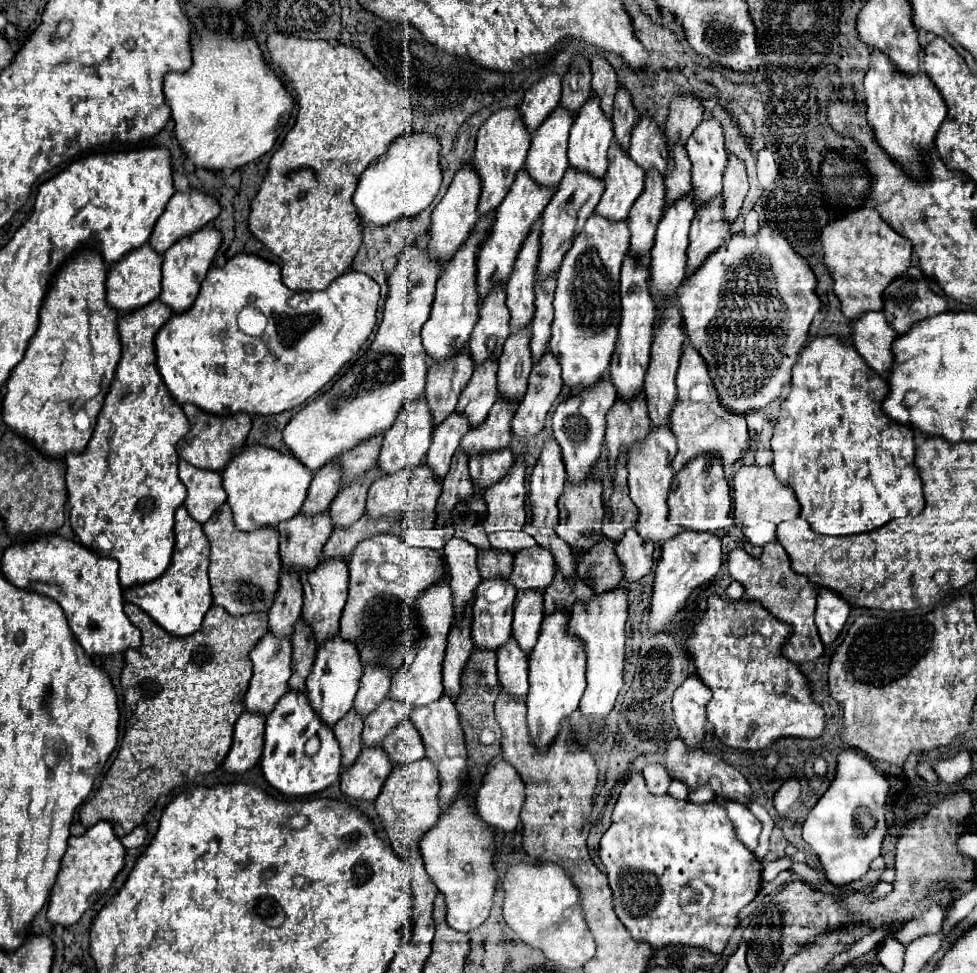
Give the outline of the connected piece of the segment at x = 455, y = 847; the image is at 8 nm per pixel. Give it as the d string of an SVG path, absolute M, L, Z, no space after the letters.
M461 794L447 812L441 812L437 826L423 836L419 846L431 882L445 896L447 924L465 934L481 926L489 916L497 884L497 874L493 868L495 840L493 830L475 814L465 794Z

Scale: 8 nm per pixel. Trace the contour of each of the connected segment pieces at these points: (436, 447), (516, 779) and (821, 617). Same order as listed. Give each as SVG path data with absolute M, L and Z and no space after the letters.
M453 412L445 422L441 422L433 430L433 444L425 456L425 464L433 470L437 480L443 480L443 476L447 476L451 458L459 448L463 434L467 434L469 428L471 426L467 424L467 420Z
M505 760L493 762L477 792L479 816L495 830L513 832L519 824L523 800L523 780L517 770Z
M821 588L817 596L817 612L815 612L815 624L821 636L821 642L829 646L839 632L843 630L851 606L847 600L843 600L837 592L831 592L829 588Z

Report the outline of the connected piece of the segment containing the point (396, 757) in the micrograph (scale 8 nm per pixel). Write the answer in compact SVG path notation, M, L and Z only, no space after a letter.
M411 718L403 720L403 724L399 724L383 740L383 750L387 752L393 766L403 766L405 762L425 758L425 748L423 748L421 736L419 736L415 724L411 724Z

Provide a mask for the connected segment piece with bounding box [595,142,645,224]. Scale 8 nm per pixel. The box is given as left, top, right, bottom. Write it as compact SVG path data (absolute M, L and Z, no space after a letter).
M613 142L609 148L609 170L603 182L605 182L605 192L595 210L613 224L625 222L633 202L645 188L643 168L639 168L619 148L619 144Z

